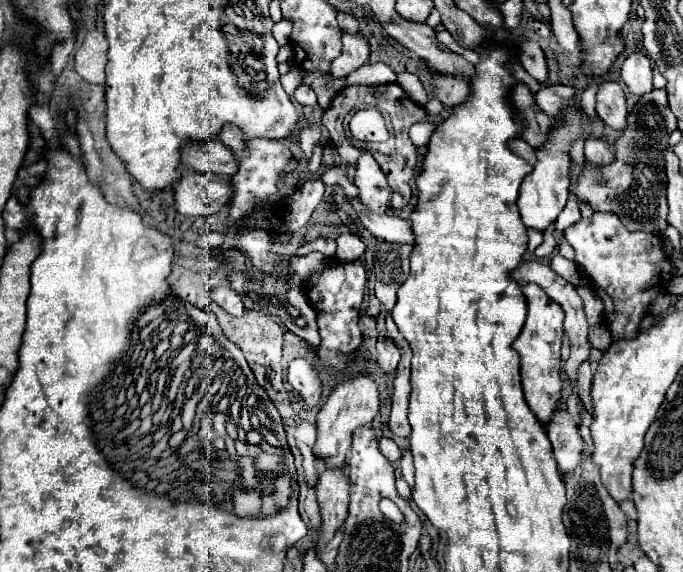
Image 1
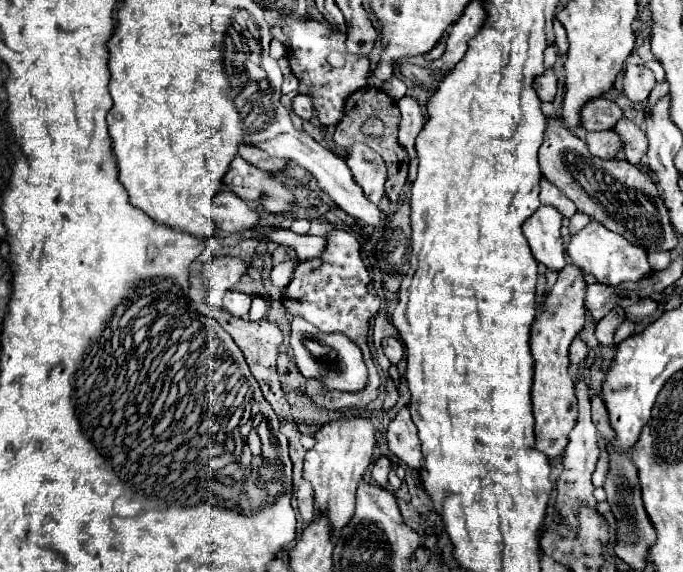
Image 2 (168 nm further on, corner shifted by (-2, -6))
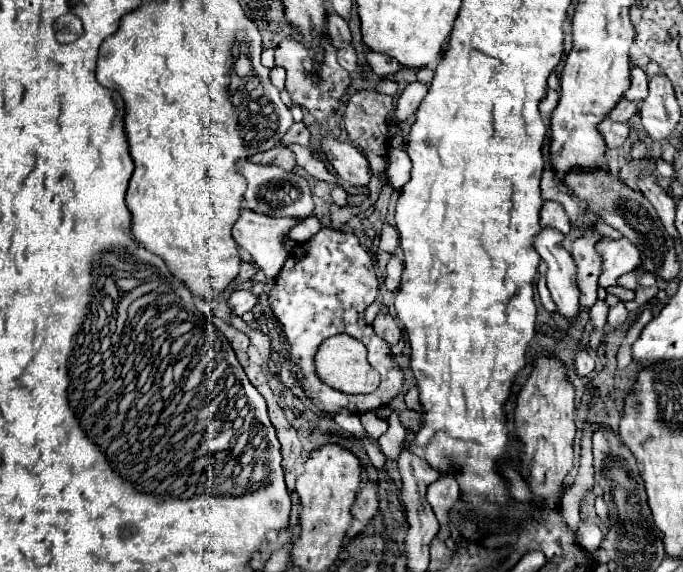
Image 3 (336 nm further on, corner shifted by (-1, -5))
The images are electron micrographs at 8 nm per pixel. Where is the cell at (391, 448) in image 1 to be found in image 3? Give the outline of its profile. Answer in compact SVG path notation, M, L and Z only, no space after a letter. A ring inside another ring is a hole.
M366 483L366 487L362 491L358 491L350 513L362 525L368 525L368 521L376 515L376 511L378 511L378 485Z

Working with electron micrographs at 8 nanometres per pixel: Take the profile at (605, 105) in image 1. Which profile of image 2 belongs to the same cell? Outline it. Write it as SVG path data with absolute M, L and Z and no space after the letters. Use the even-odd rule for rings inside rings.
M621 118L613 130L617 130L619 138L623 138L623 150L625 156L631 164L639 164L639 166L647 166L647 136L645 132L631 120Z

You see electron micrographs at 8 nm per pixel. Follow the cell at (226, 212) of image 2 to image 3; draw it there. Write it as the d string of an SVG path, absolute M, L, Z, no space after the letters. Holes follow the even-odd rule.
M244 209L240 219L236 221L236 225L232 227L232 237L242 249L246 249L252 255L252 261L254 261L256 267L262 269L268 279L274 279L289 255L284 248L284 239L290 233L290 229L294 225L298 225L300 221L302 219L288 219L288 217L274 219L274 217L266 217L266 215L260 215L260 213L252 213L250 209Z

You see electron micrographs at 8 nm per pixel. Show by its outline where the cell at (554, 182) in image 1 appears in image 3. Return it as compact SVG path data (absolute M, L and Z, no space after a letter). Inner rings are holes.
M546 227L536 237L534 247L548 265L546 283L548 283L552 301L556 303L558 313L572 327L580 313L580 301L578 301L580 291L576 285L576 265L572 261L572 255L562 247L562 241L564 241L564 235L560 231Z

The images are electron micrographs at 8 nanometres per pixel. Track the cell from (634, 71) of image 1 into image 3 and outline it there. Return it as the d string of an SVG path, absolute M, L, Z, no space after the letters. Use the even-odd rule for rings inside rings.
M632 67L630 69L630 89L624 93L624 97L630 101L642 101L646 93L648 93L648 77L644 69Z

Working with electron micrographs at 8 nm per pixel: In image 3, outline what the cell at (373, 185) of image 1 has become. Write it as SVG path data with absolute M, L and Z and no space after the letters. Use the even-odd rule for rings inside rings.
M330 133L320 139L320 145L342 181L348 181L350 185L360 187L360 189L368 185L370 165L360 149L356 149L350 143L342 143L334 139Z

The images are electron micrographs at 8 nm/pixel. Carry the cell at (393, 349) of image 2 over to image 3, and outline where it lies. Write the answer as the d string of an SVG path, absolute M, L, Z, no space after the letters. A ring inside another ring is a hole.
M378 313L376 319L372 321L372 327L380 337L384 337L388 341L390 347L394 347L398 343L398 339L402 337L402 329L398 327L398 321L392 315Z

